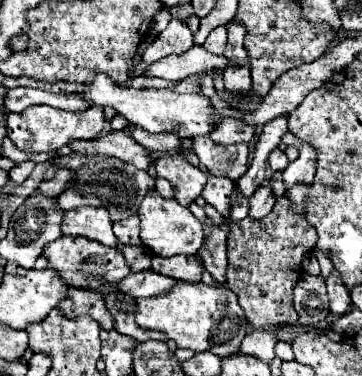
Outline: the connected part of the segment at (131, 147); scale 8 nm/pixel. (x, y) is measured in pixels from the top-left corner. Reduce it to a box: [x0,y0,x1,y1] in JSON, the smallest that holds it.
[69,130,155,170]

